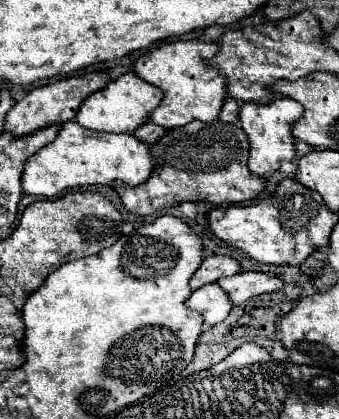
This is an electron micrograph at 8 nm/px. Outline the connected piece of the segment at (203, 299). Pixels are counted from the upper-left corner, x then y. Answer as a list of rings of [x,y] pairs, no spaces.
[[[209,284],[195,290],[185,304],[191,310],[197,310],[203,316],[203,320],[211,326],[223,322],[233,308],[229,294],[225,294],[225,290],[221,290],[221,286],[217,284]]]

